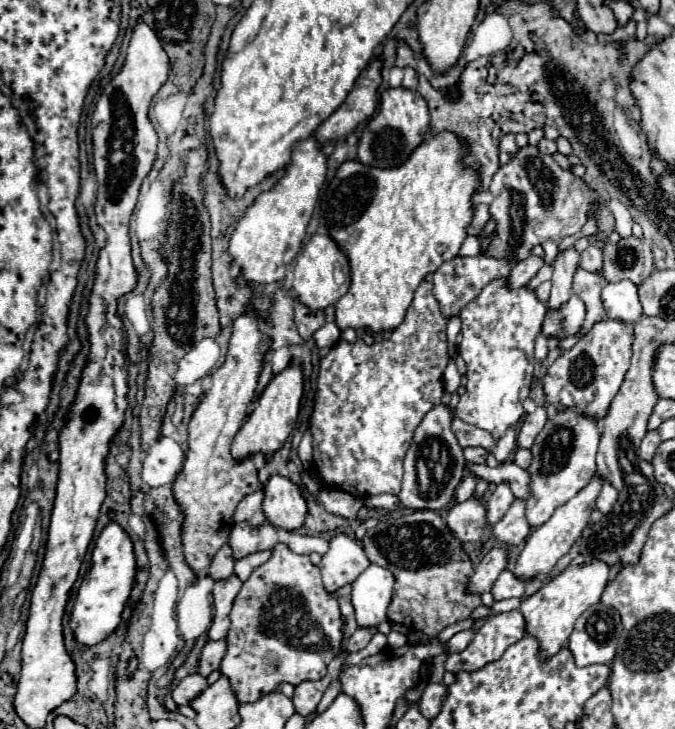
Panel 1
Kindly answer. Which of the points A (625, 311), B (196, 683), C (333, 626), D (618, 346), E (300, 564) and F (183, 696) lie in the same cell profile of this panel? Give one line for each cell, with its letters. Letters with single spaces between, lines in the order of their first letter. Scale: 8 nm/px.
A
B F
C E
D

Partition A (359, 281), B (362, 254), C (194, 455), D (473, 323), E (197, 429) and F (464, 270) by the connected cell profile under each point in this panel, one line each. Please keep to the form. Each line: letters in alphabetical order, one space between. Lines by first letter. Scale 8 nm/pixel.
A B
C E
D
F

